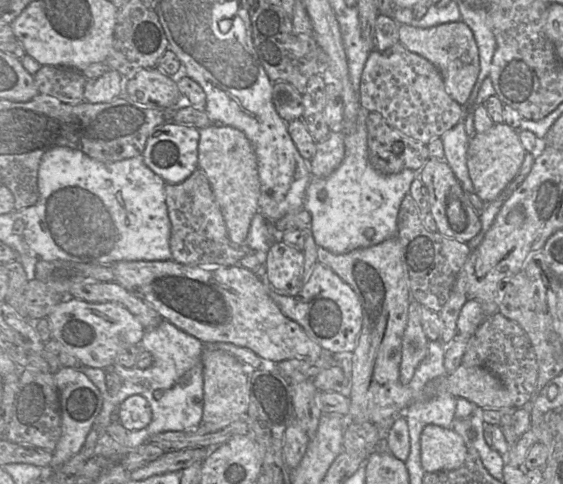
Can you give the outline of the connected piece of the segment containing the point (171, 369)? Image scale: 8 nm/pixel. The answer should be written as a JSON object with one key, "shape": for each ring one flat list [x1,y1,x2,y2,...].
{"shape":[[162,320,160,324,145,330,140,342,140,348,149,351,153,356,153,364,146,369,125,368,119,364,113,364,106,369,81,366,79,369,92,383,99,389,103,400,109,399,109,391,106,384,107,373,115,373,120,377,122,386,115,396,117,406,129,396,141,395,150,404,152,410,152,420,150,424,141,430,128,431,123,446,134,449,149,442,153,435,166,431,187,431,197,428,202,423,204,406,203,388,203,364,202,355,204,349,226,351,239,359,250,370,260,368,262,359,252,350,236,346,230,343,205,343,197,338,183,332,167,320]]}

